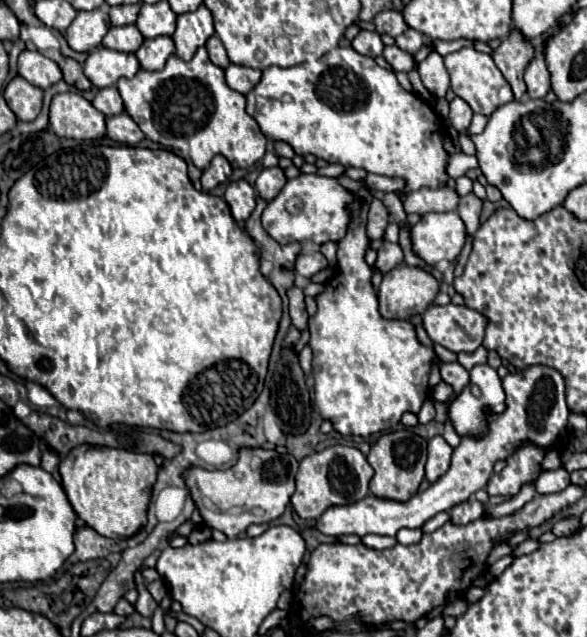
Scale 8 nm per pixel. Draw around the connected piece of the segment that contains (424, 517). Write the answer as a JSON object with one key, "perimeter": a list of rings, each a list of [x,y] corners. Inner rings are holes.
{"perimeter":[[[545,364],[527,366],[523,370],[507,374],[503,378],[503,390],[507,396],[505,412],[497,414],[487,410],[487,432],[481,436],[463,436],[461,444],[453,450],[451,468],[425,492],[417,492],[411,500],[403,504],[393,500],[379,500],[377,496],[369,494],[353,504],[331,506],[317,520],[317,528],[327,536],[395,536],[401,528],[419,528],[437,512],[451,510],[453,506],[469,500],[471,494],[475,494],[479,488],[485,488],[491,478],[493,464],[513,454],[519,448],[519,444],[529,440],[533,444],[539,444],[541,448],[549,448],[555,442],[563,440],[563,436],[567,436],[567,418],[571,410],[567,408],[565,400],[565,378],[559,370]]]}

